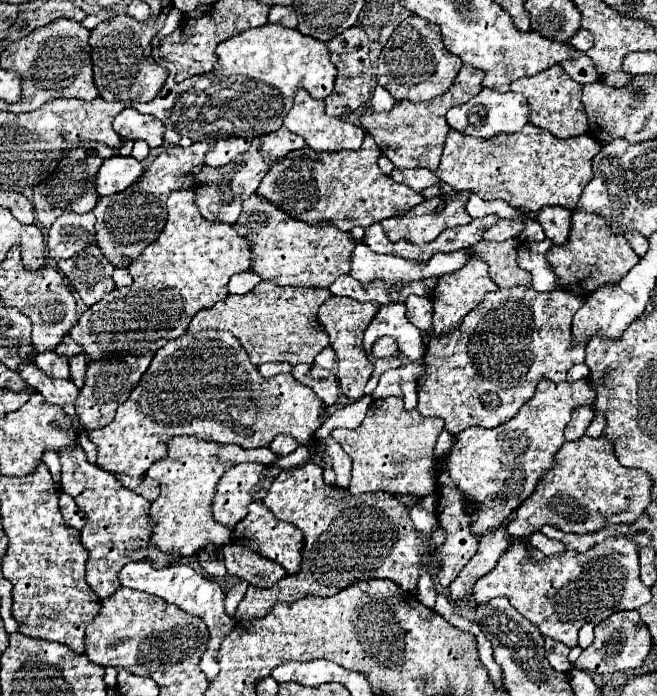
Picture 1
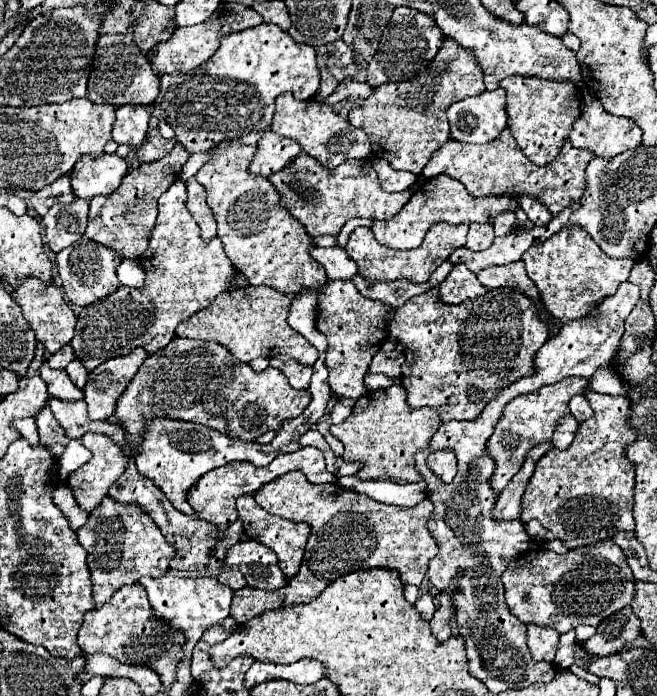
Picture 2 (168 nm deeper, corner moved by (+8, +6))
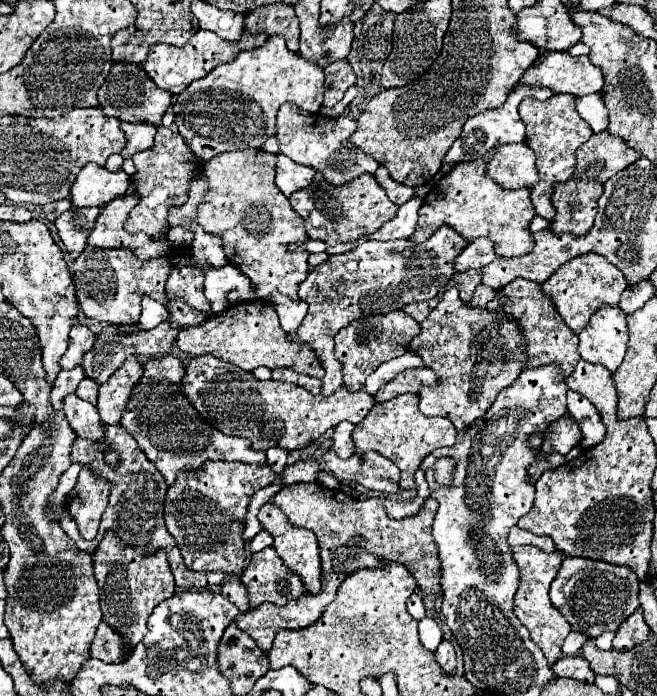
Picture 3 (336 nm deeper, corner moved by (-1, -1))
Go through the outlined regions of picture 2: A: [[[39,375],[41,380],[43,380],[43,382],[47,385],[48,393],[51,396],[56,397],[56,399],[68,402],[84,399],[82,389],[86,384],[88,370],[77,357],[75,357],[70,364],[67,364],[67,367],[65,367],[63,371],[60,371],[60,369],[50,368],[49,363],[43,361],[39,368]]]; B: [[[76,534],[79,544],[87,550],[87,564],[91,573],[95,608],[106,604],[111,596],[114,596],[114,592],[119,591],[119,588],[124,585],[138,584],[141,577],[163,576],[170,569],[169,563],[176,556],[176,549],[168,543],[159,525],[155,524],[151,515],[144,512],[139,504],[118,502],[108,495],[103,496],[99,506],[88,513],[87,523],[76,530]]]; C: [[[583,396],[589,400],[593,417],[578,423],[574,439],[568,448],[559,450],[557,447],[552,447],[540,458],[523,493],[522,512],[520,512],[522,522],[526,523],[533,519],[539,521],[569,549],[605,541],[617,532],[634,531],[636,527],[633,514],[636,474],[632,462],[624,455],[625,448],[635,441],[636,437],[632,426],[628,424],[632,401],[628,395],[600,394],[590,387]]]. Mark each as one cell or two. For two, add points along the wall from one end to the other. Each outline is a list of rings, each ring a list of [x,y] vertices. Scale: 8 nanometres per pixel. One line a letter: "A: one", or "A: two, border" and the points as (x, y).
A: two, border (64, 368), (72, 383), (81, 389)
B: one
C: one

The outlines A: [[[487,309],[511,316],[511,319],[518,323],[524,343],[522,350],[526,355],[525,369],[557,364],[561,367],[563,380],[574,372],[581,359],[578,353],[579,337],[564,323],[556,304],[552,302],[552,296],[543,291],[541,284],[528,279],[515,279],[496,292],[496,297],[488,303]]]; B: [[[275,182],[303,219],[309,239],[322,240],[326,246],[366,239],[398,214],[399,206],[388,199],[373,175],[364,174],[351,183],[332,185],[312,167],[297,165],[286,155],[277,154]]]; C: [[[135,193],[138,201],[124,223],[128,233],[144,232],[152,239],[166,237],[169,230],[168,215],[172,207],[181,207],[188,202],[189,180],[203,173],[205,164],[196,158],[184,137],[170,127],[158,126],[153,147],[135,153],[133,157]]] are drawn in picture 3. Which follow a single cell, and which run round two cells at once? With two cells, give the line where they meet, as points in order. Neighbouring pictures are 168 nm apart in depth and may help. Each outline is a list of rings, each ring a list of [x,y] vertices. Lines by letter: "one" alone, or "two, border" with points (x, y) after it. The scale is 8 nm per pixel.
A: one
B: two, border (316, 172), (308, 186), (301, 190), (296, 190), (289, 198)
C: one

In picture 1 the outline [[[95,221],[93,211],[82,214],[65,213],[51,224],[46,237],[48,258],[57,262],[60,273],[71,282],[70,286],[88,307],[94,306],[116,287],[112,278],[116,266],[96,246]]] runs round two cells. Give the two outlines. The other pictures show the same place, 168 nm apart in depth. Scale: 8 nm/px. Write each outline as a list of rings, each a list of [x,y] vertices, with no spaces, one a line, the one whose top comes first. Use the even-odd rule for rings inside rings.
[[[65,213],[51,224],[47,231],[48,258],[59,262],[72,258],[88,244],[96,243],[94,225],[96,216],[87,213]]]
[[[96,243],[88,244],[81,252],[72,256],[72,258],[59,260],[57,266],[59,267],[60,273],[71,282],[70,286],[75,290],[77,295],[79,294],[79,298],[83,300],[85,306],[94,306],[95,303],[102,300],[106,294],[110,294],[116,287],[112,278],[116,266],[109,262],[109,259],[96,246]]]

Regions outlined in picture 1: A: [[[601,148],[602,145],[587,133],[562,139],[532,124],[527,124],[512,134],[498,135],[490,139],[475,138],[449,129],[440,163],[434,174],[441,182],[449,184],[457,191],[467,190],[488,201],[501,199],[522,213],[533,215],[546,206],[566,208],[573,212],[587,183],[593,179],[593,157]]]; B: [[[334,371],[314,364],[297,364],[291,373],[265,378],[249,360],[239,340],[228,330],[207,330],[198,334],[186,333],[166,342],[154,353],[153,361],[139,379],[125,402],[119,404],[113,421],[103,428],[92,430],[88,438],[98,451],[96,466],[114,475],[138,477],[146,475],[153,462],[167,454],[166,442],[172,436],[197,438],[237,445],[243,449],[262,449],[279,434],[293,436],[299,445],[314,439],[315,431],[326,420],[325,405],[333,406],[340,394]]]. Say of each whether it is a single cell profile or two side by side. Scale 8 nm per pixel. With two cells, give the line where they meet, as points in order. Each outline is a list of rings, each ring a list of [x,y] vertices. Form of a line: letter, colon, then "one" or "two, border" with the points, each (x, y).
A: one
B: two, border (290, 374), (307, 385), (325, 404)

